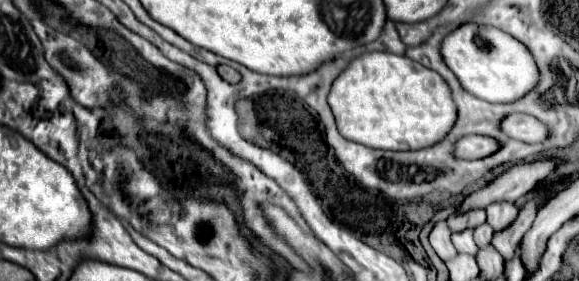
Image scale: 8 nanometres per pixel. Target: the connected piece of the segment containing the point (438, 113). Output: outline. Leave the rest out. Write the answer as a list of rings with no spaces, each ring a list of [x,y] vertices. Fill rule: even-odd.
[[[371,51],[351,59],[331,83],[327,103],[345,139],[373,149],[409,151],[427,147],[443,139],[455,119],[449,87],[435,71],[421,67],[405,55],[385,51]]]

